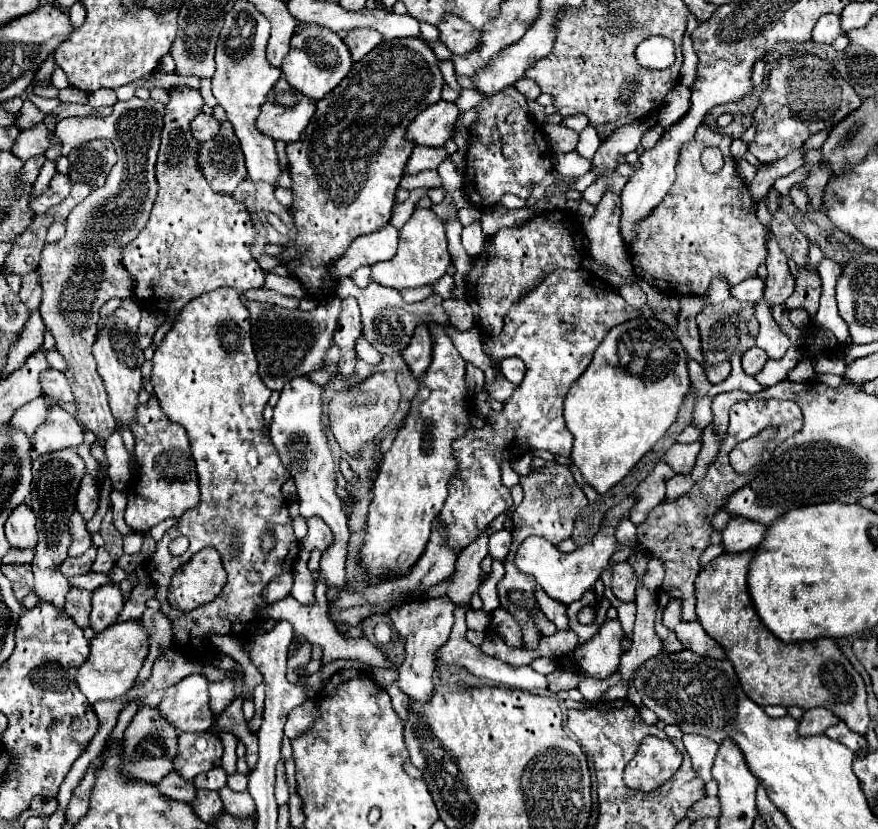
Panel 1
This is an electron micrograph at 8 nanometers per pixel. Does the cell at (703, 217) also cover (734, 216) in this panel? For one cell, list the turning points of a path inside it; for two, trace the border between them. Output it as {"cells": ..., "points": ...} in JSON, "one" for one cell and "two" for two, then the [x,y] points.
{"cells":"one","points":[[726,214]]}

